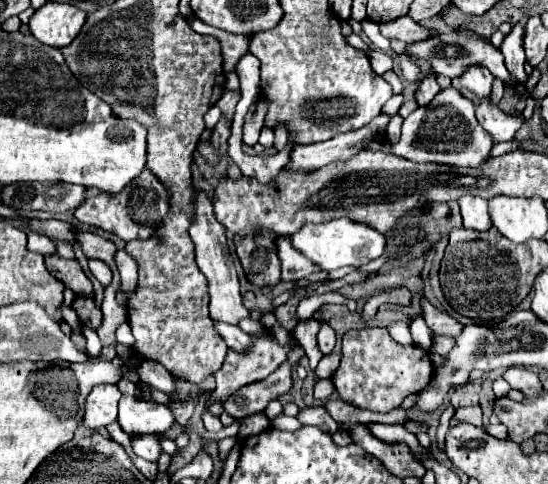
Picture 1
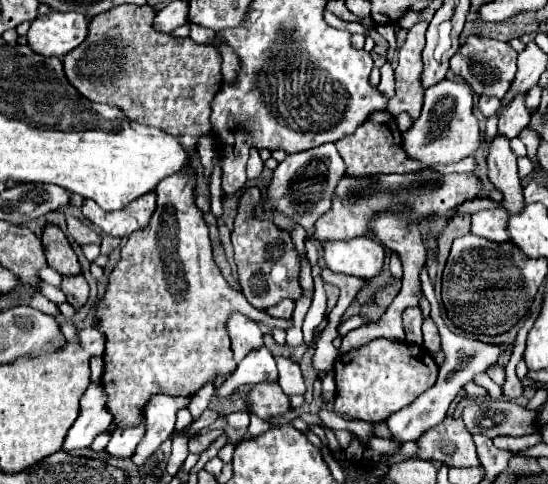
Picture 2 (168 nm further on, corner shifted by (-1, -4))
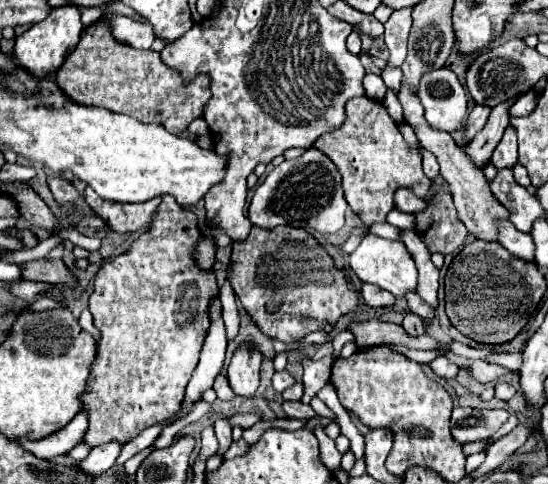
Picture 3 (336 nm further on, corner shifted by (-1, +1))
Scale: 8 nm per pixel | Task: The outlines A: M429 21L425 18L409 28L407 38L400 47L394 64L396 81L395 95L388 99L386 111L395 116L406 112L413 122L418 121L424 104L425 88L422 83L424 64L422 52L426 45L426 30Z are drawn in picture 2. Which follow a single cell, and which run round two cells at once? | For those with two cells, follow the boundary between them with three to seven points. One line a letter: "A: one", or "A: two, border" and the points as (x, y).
A: one

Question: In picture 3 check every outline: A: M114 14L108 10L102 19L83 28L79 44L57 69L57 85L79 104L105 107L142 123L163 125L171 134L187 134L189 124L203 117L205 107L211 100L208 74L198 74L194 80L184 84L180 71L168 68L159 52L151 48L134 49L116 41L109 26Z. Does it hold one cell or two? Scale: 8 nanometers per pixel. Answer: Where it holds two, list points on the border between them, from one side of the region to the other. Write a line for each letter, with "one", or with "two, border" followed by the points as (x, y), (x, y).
A: one

